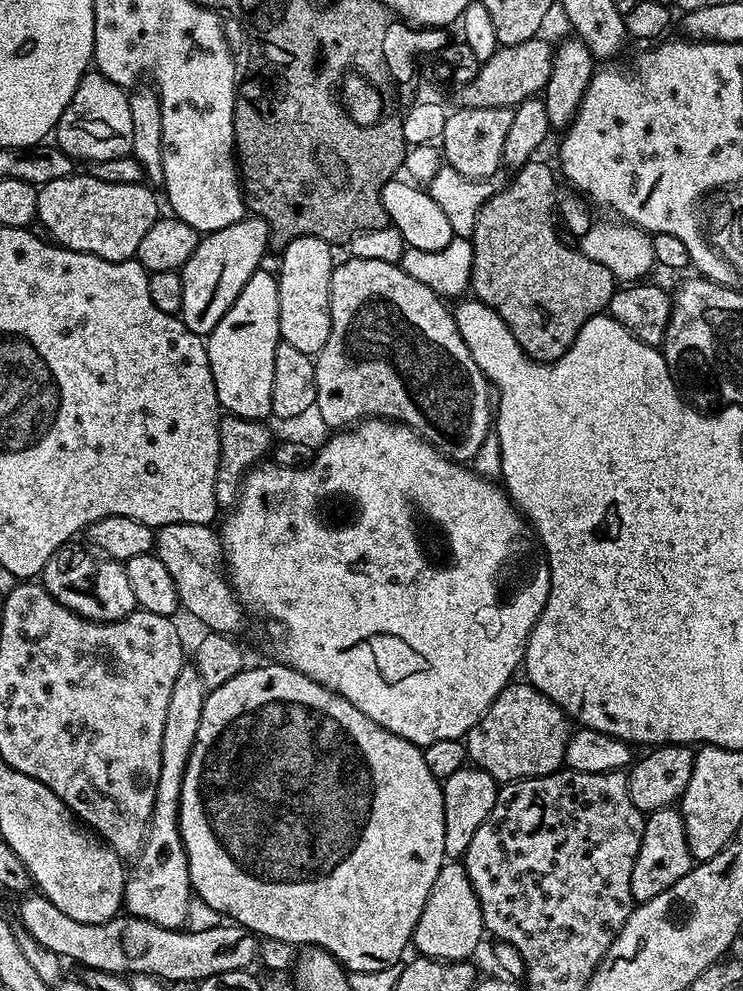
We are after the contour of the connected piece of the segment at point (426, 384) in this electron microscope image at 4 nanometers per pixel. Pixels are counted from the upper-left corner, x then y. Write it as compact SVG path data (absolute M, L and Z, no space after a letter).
M360 254L357 260L344 260L335 265L332 270L330 282L330 318L332 329L330 338L326 338L326 346L315 357L316 362L316 407L315 411L329 424L329 429L343 430L353 424L369 418L383 418L395 420L397 424L404 424L413 428L427 444L432 444L443 456L457 462L472 462L475 454L482 447L482 442L490 435L490 425L494 420L494 408L488 404L488 392L490 385L484 379L484 371L476 365L462 334L456 325L456 318L451 307L447 308L445 301L433 290L422 282L418 282L410 274L406 274L399 263L391 264L382 260L375 260L366 254Z

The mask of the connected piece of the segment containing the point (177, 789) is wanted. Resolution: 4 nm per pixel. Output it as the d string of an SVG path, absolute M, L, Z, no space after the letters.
M186 662L174 678L170 703L166 705L166 727L162 730L162 770L158 774L158 786L154 798L154 810L148 823L148 834L139 856L124 881L123 907L127 915L154 922L163 928L183 929L187 911L194 897L188 859L180 837L180 795L186 762L190 762L190 750L194 750L194 738L198 734L198 722L202 722L202 706L209 694L202 682L195 663Z

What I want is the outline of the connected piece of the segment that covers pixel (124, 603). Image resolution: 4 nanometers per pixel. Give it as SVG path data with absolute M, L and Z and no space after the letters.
M80 542L66 543L50 554L42 573L42 583L55 600L62 602L62 606L87 620L124 620L137 611L134 590L130 590L130 578L126 578L123 563L97 554Z

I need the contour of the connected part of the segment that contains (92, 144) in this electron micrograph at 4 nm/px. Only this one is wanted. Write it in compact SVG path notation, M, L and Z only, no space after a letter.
M95 70L85 72L78 82L78 90L74 90L74 98L70 98L62 118L56 123L55 147L62 149L76 162L118 159L129 155L134 122L130 122L128 98L129 93L110 82L110 78Z

